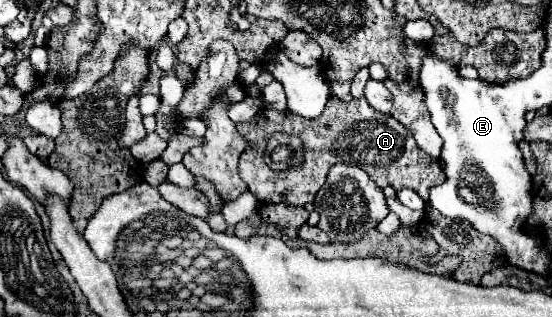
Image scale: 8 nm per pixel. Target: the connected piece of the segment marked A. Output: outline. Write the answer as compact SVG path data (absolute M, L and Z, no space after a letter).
M331 96L323 114L317 118L301 118L289 110L271 112L261 108L251 122L237 124L239 134L249 142L251 150L265 154L265 144L273 132L287 132L301 136L305 146L305 162L301 168L287 172L273 172L267 164L239 164L239 174L247 184L249 192L263 204L283 202L291 206L305 206L313 202L315 194L325 182L329 166L335 162L343 164L361 164L361 168L375 180L379 188L391 186L397 192L403 188L415 190L423 200L429 198L429 188L445 182L445 172L439 160L427 156L413 140L411 132L391 118L373 110L365 98L351 100L349 104Z

